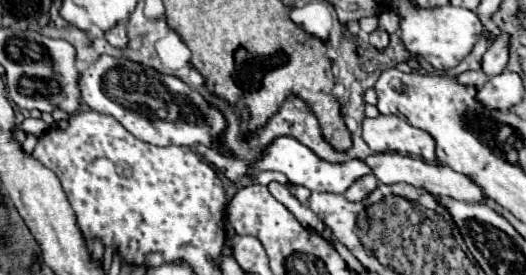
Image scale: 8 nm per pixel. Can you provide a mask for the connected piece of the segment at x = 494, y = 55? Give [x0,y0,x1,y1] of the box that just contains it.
[483,33,509,77]

